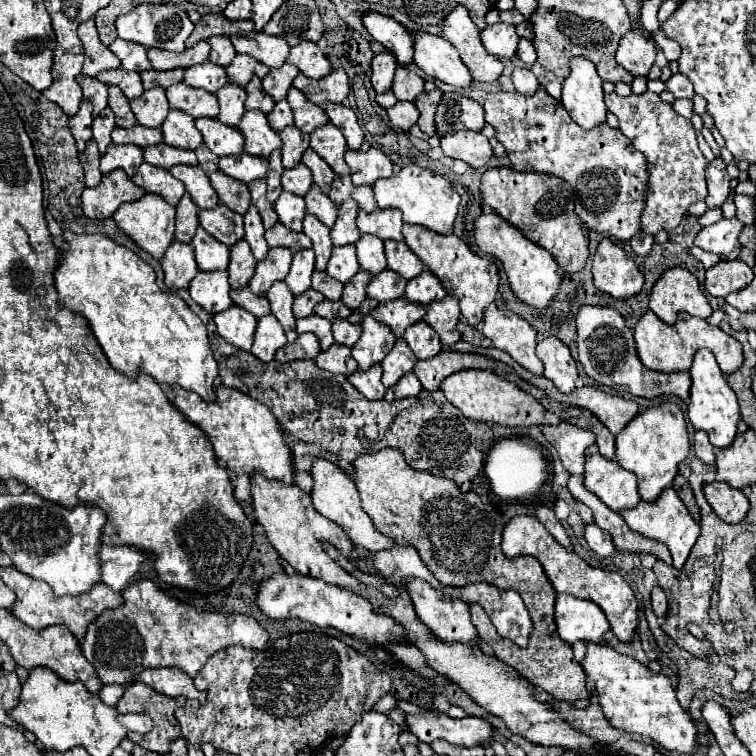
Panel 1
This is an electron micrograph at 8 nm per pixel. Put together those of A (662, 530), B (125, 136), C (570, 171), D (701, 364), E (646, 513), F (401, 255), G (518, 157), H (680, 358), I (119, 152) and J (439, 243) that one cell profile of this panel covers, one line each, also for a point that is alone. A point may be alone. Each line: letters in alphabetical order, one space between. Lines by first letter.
A E
B
C G
D
F
H
I
J

